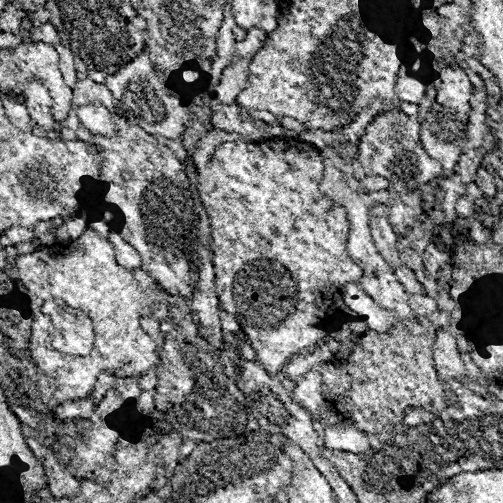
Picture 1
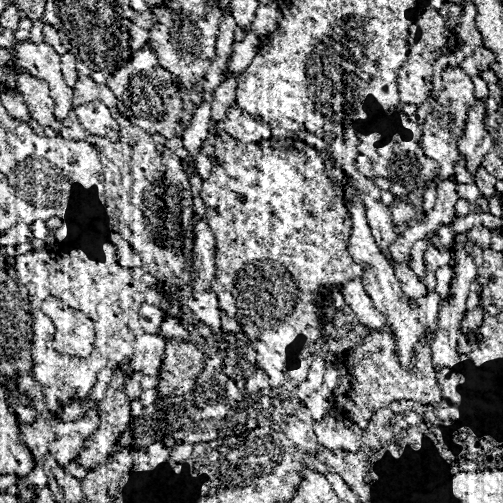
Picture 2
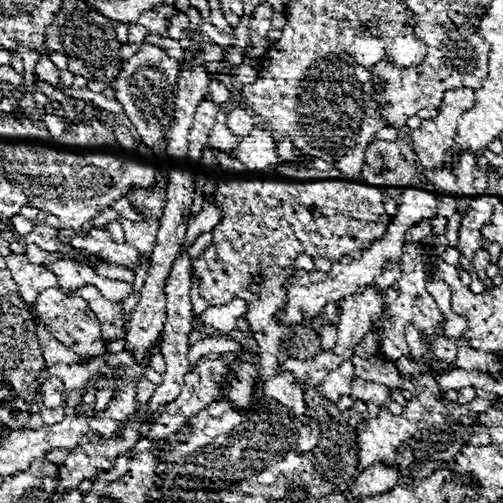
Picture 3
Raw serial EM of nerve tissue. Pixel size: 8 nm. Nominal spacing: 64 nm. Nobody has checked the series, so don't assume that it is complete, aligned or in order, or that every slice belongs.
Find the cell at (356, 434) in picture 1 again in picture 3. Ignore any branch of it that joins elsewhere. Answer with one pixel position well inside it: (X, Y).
(309, 436)

